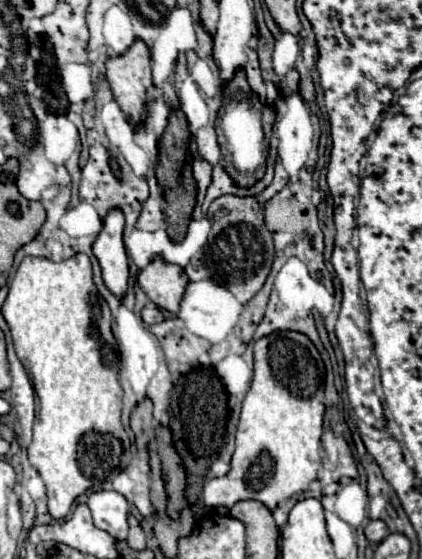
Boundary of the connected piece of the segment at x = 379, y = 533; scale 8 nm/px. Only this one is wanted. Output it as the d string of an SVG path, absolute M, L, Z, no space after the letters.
M370 521L370 523L366 525L364 533L366 533L366 539L368 539L370 543L380 543L390 531L388 531L388 527L386 527L384 521Z

